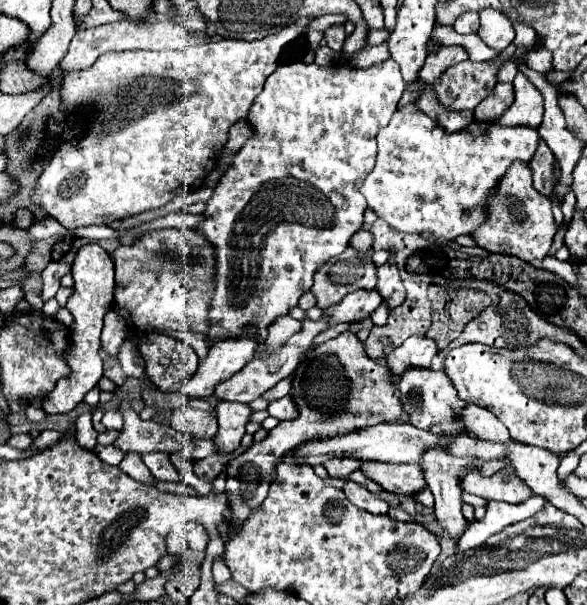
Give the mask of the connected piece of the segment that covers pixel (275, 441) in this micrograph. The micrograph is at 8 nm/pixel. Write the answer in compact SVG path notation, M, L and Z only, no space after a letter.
M350 330L306 352L292 378L292 400L296 404L298 418L280 422L274 430L270 430L266 440L252 444L246 452L230 460L226 482L226 490L232 492L230 508L234 516L230 524L240 524L240 520L244 520L244 516L248 516L248 512L264 500L268 494L268 476L272 476L272 468L286 452L294 450L302 442L312 438L332 438L384 422L408 422L408 414L402 408L392 372L388 366L372 360L366 354L364 342L360 342Z

